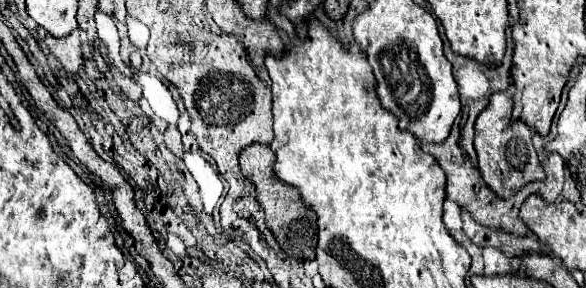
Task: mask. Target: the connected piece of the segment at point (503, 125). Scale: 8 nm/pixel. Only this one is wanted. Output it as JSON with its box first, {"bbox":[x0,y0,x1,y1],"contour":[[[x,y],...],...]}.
{"bbox":[474,92,546,198],"contour":[[[494,92],[488,106],[476,120],[474,148],[478,154],[478,168],[486,184],[502,198],[510,198],[524,184],[532,180],[544,180],[546,172],[532,146],[532,132],[522,120],[512,116],[512,96],[506,92]]]}

